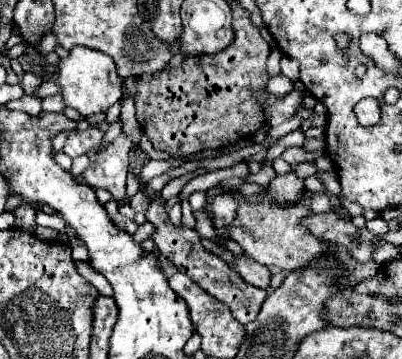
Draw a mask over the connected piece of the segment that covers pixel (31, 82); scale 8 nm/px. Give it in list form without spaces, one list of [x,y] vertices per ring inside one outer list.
[[[30,71],[24,73],[24,75],[22,75],[22,81],[20,81],[20,85],[24,87],[24,91],[26,91],[28,95],[32,95],[40,83],[42,83],[42,81],[40,81],[34,73],[30,73]]]

